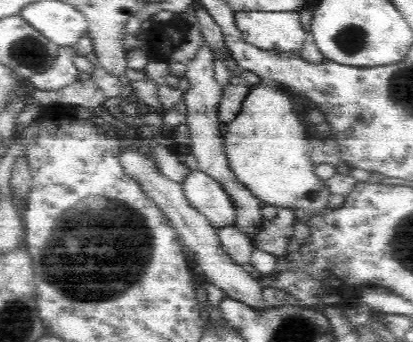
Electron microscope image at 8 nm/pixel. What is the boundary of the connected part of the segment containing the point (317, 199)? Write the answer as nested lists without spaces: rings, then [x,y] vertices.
[[[259,82],[250,87],[247,96],[243,99],[240,113],[227,123],[227,134],[224,135],[224,145],[230,169],[236,174],[240,182],[260,200],[260,205],[273,205],[280,208],[295,210],[300,208],[304,217],[319,214],[328,208],[330,190],[326,182],[314,172],[314,162],[308,157],[310,149],[311,128],[302,121],[296,112],[292,93],[279,86],[271,87],[264,82]]]

